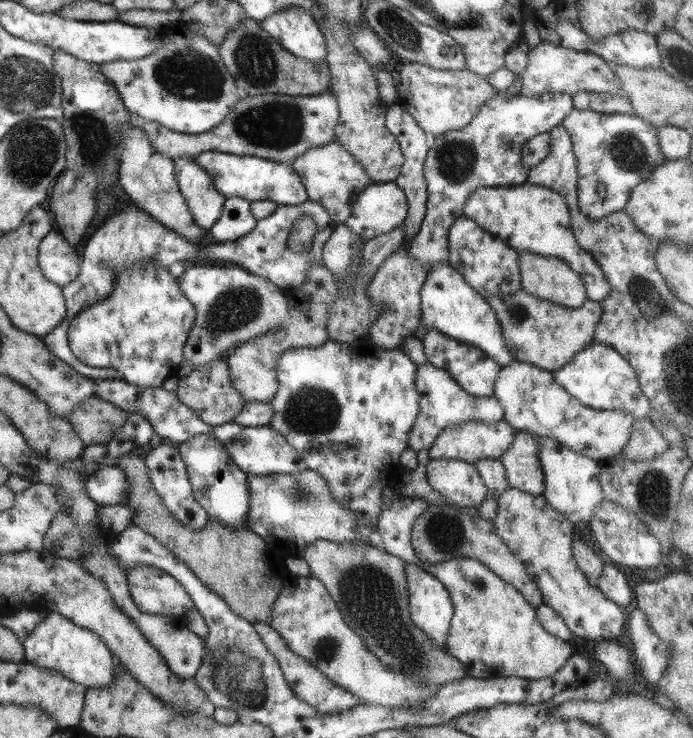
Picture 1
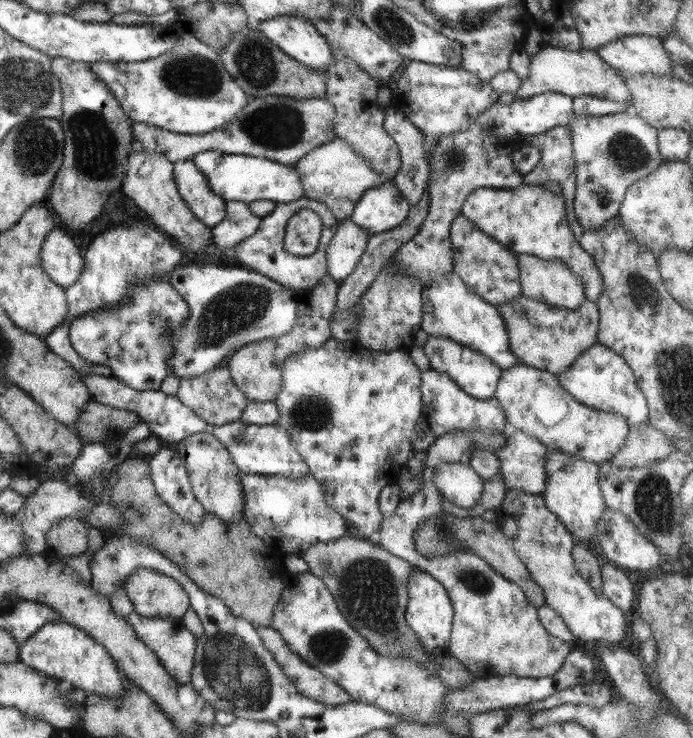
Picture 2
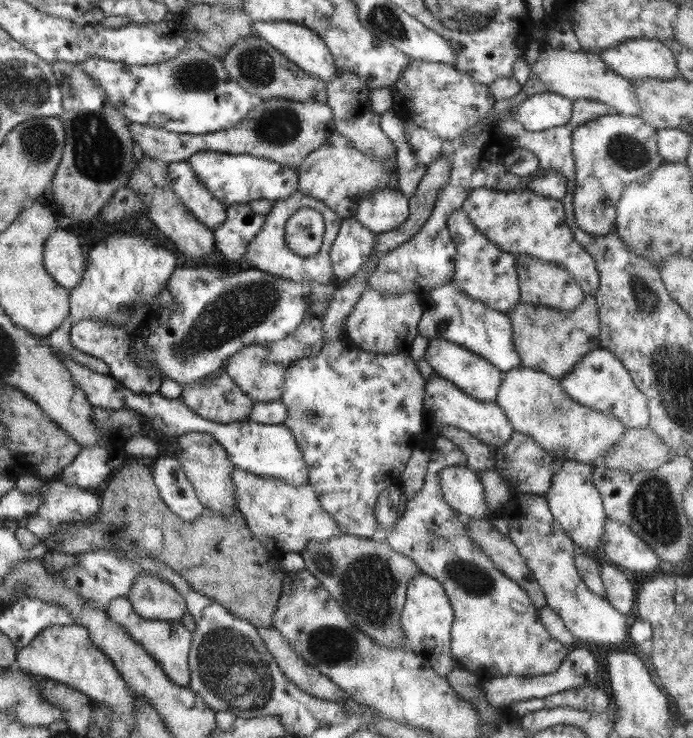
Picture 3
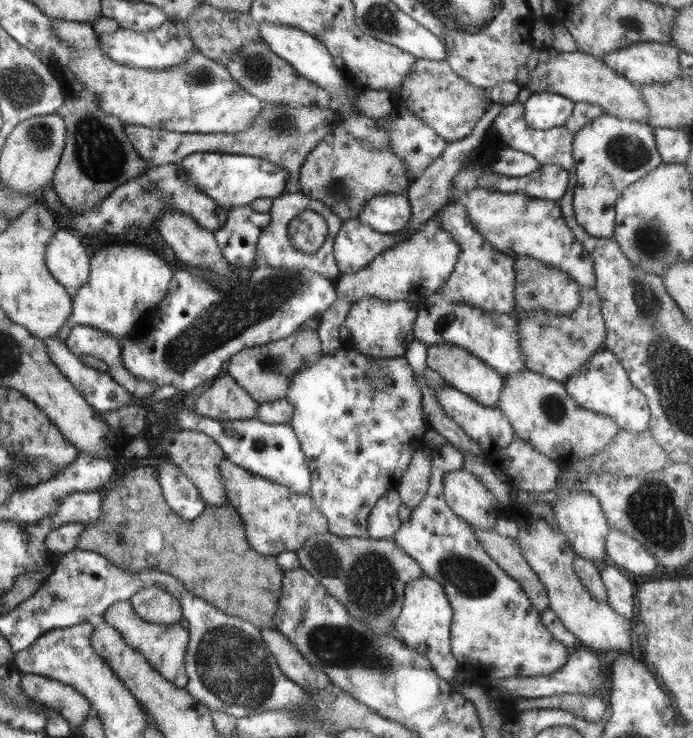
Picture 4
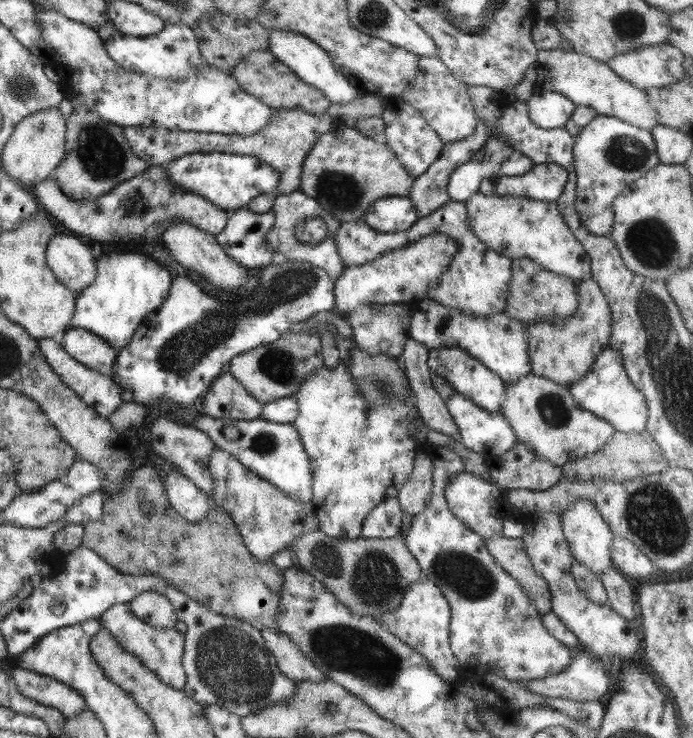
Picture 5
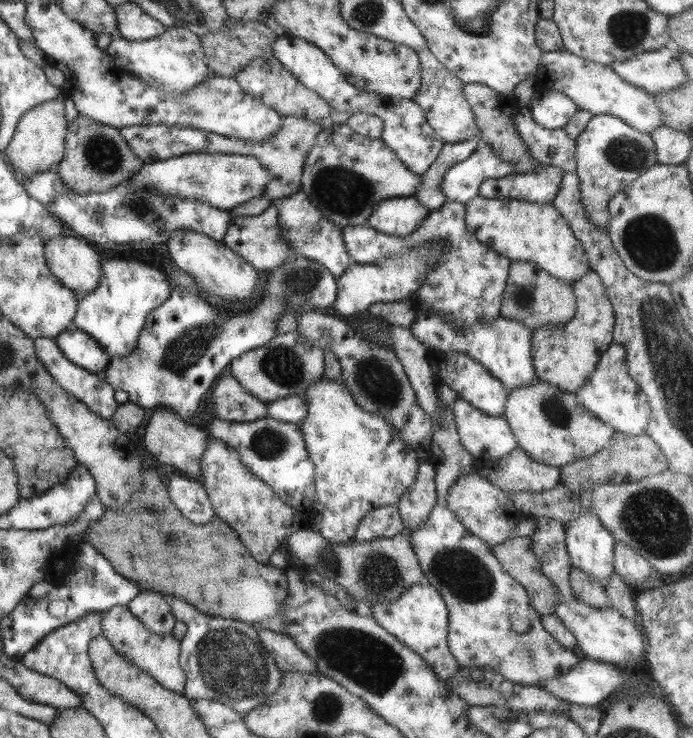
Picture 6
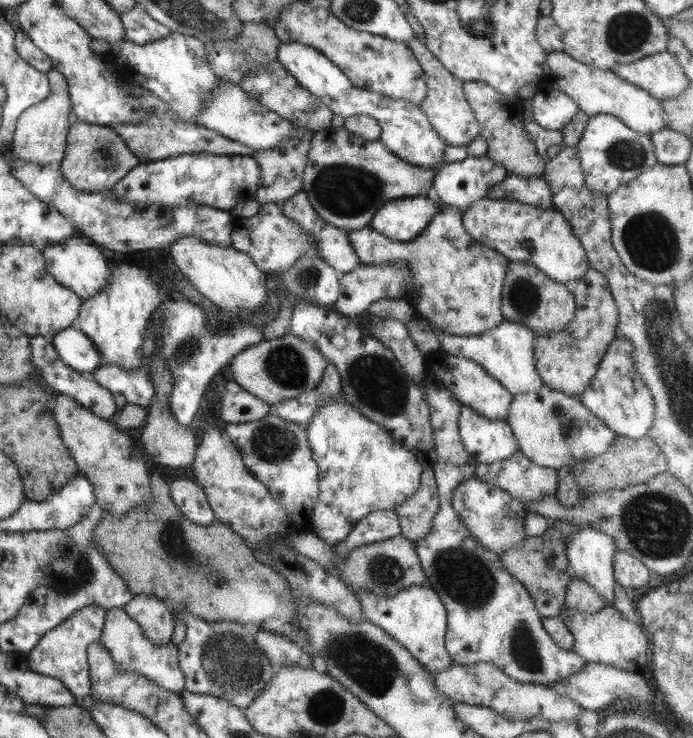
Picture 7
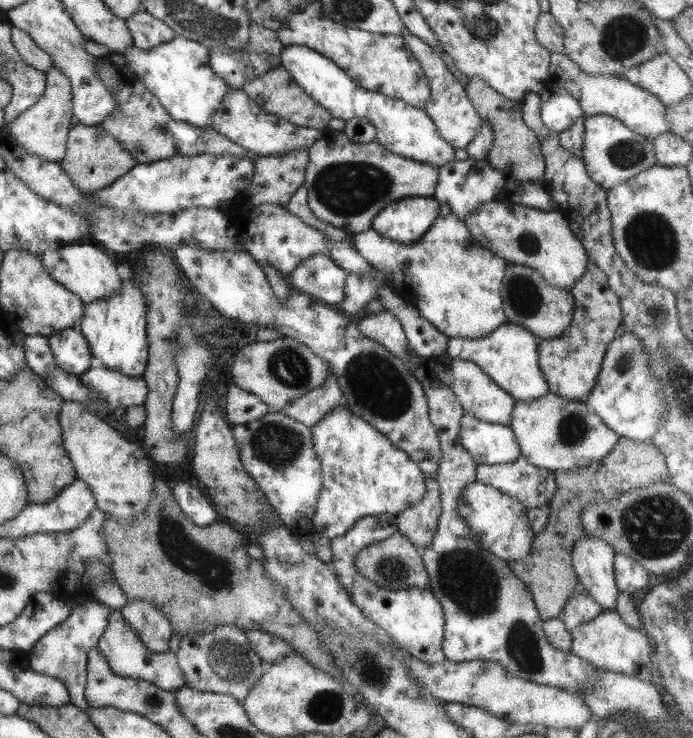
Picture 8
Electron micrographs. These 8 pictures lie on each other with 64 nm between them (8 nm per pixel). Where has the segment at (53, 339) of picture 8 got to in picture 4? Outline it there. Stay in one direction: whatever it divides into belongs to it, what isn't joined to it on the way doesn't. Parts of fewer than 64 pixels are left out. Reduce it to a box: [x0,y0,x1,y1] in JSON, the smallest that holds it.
[64,326,154,400]

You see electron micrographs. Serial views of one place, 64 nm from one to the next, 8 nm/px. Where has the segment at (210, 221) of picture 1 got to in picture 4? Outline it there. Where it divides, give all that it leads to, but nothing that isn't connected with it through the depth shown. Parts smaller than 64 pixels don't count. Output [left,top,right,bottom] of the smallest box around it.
[43,164,226,242]

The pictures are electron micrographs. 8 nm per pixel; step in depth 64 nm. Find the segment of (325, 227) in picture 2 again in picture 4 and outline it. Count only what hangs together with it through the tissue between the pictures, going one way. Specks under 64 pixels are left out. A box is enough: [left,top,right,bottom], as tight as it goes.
[255,188,342,282]

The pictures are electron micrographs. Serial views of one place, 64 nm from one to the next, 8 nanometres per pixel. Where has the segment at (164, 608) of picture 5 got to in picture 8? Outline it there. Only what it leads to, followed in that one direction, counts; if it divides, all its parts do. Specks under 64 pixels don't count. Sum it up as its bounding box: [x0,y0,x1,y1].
[118,600,173,655]

